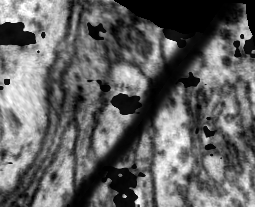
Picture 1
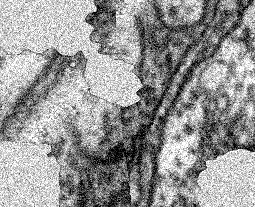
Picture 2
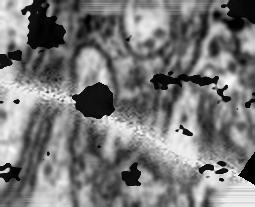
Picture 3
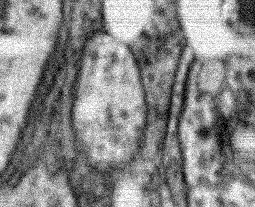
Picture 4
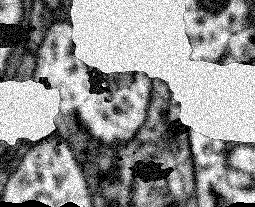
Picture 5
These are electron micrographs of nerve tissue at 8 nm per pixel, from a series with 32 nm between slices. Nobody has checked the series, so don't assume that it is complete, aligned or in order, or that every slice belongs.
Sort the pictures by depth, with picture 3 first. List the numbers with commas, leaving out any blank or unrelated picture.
3, 1, 2, 4, 5

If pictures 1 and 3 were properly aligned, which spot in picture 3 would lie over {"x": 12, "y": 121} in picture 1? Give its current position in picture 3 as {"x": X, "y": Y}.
{"x": 0, "y": 119}

